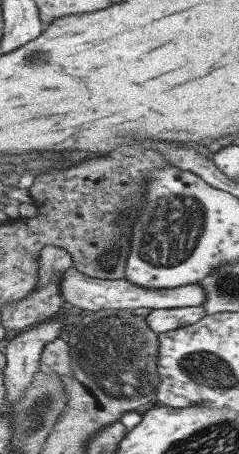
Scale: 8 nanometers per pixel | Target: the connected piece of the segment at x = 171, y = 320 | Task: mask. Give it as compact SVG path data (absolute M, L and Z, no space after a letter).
M204 306L152 310L146 315L146 322L157 334L193 326L207 316Z

